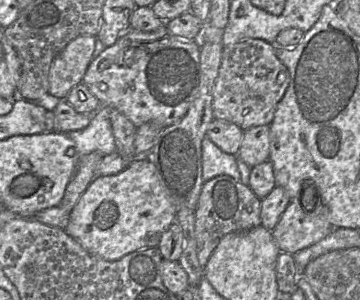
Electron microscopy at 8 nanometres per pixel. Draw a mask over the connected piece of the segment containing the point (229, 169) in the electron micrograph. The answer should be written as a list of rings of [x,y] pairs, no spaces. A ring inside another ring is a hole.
[[[204,137],[202,140],[203,181],[209,181],[219,175],[227,175],[240,181],[237,158],[238,155],[223,152],[208,137]]]

